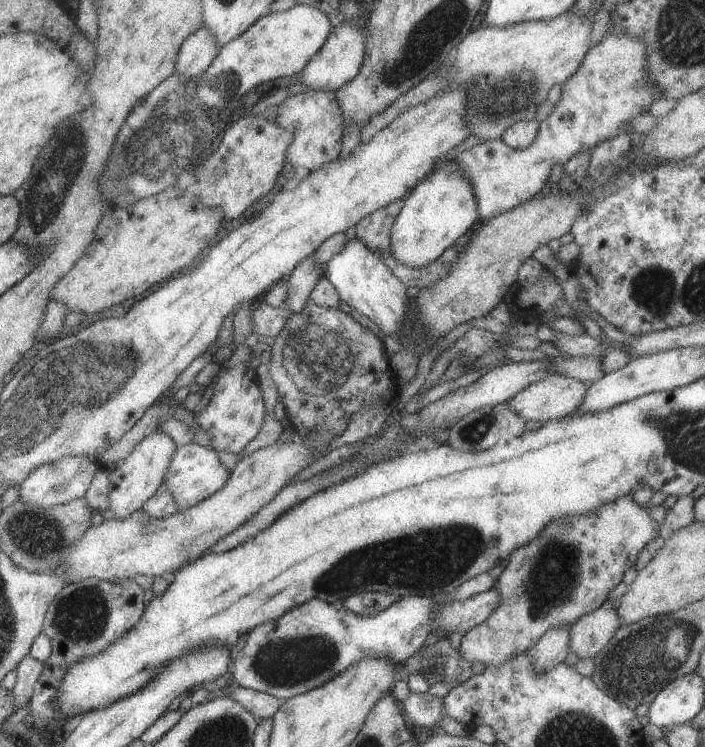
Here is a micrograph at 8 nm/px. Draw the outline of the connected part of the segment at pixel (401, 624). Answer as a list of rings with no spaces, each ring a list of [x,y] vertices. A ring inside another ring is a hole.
[[[404,597],[397,599],[385,610],[372,616],[358,616],[343,606],[328,604],[311,598],[299,606],[293,606],[273,622],[265,622],[245,636],[245,645],[228,665],[235,686],[269,694],[280,702],[308,692],[331,681],[337,674],[347,670],[347,666],[359,662],[361,658],[389,658],[393,664],[404,663],[425,644],[431,633],[431,614],[436,600],[429,597]]]

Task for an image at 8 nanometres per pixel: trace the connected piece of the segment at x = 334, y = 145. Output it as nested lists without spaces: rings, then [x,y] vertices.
[[[308,89],[307,92],[291,95],[277,107],[274,122],[291,132],[291,144],[285,152],[284,162],[292,167],[303,167],[309,172],[339,157],[344,123],[334,92]]]

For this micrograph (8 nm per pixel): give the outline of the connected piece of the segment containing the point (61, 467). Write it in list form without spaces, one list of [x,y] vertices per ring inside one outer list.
[[[65,456],[55,462],[41,464],[27,474],[20,483],[19,499],[23,502],[37,504],[41,508],[66,504],[73,498],[80,498],[89,489],[93,474],[96,472],[98,464],[92,458],[85,456]]]

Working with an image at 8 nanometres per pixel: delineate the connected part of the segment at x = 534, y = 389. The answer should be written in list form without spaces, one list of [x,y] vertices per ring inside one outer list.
[[[547,374],[545,378],[539,378],[539,382],[529,384],[525,390],[517,392],[507,400],[507,406],[517,414],[519,418],[527,421],[539,421],[542,425],[553,419],[559,419],[565,415],[572,415],[575,408],[583,402],[583,396],[587,392],[587,386],[583,382],[574,380],[569,376],[559,374]]]

